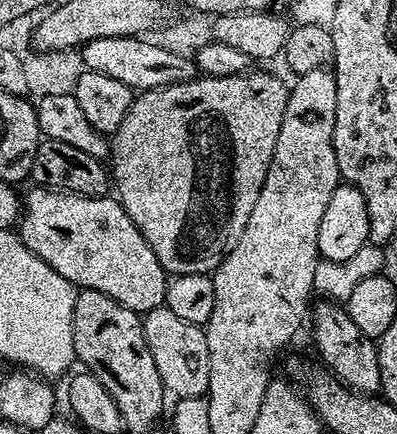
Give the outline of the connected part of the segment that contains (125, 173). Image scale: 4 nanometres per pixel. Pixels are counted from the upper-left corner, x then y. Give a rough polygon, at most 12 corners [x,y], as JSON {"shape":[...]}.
{"shape":[[256,70],[134,95],[116,199],[173,276],[235,246],[289,88]]}

